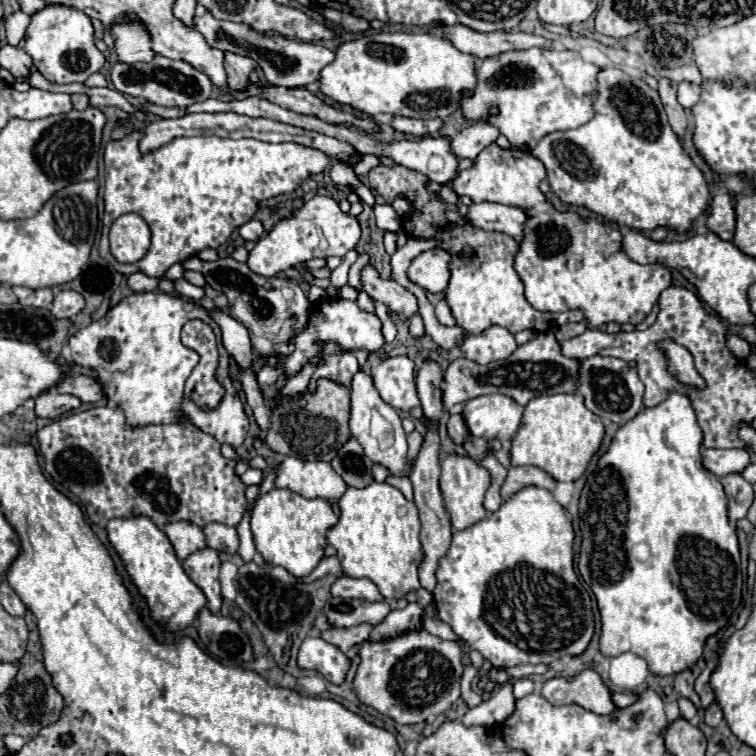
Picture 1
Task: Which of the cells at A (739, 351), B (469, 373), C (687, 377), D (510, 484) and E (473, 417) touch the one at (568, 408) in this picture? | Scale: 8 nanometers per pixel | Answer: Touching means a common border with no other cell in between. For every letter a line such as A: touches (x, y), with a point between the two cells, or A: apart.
A: apart
B: touches (550, 394)
C: apart
D: touches (539, 468)
E: touches (519, 425)

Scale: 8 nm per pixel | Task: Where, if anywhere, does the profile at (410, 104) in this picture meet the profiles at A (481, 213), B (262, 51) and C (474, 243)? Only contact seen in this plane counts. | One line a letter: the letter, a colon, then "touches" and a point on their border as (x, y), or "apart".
A: apart
B: touches (325, 66)
C: apart

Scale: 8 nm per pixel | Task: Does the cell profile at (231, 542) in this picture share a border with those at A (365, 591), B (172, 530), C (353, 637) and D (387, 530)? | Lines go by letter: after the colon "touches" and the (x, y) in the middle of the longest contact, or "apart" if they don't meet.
A: apart
B: touches (205, 537)
C: apart
D: apart

